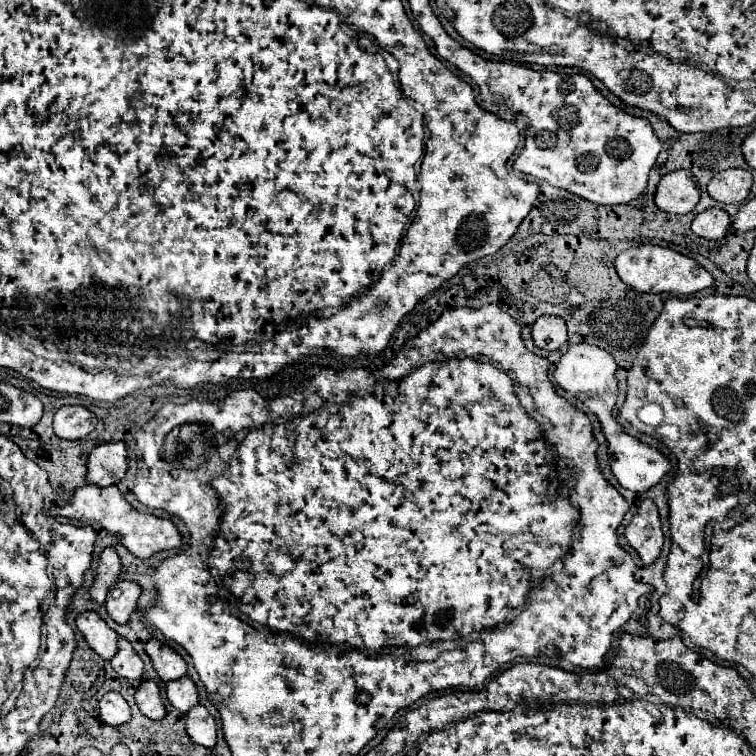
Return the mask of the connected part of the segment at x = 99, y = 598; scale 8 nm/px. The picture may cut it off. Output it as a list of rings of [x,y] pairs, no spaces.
[[[107,547],[107,549],[101,553],[101,561],[99,561],[99,569],[97,569],[95,583],[93,583],[93,587],[89,589],[91,599],[97,601],[97,603],[105,603],[109,587],[119,581],[119,573],[121,573],[119,555],[117,555],[115,547]]]

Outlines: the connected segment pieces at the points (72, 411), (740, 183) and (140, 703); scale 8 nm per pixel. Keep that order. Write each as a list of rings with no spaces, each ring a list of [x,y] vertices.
[[[65,405],[53,417],[53,431],[61,439],[83,439],[97,425],[97,417],[81,405]]]
[[[727,169],[713,175],[707,193],[721,203],[743,203],[751,189],[751,173],[743,169]]]
[[[145,679],[145,681],[139,685],[139,689],[137,689],[137,693],[135,693],[135,703],[137,703],[137,707],[141,709],[141,713],[143,713],[145,717],[149,717],[149,719],[159,721],[159,719],[165,717],[165,705],[163,705],[163,701],[161,701],[159,687],[157,687],[157,683],[151,681],[151,679]]]

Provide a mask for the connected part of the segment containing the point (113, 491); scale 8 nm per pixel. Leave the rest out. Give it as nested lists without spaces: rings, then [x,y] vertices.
[[[97,485],[79,487],[75,491],[73,499],[63,507],[53,507],[51,515],[61,515],[61,517],[67,517],[67,519],[77,519],[77,521],[97,521],[111,535],[119,537],[121,543],[135,557],[141,557],[141,559],[147,559],[147,557],[151,557],[159,551],[177,549],[177,547],[183,545],[183,537],[181,537],[179,529],[173,525],[171,519],[155,517],[147,511],[137,511],[135,507],[131,507],[131,503],[121,495],[121,491],[115,485],[111,485],[111,487],[97,487]]]

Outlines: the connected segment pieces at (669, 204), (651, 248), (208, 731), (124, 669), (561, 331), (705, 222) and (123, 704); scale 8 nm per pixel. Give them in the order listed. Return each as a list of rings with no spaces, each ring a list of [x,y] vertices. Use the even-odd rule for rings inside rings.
[[[673,171],[661,177],[655,193],[655,205],[661,211],[683,215],[691,213],[699,203],[699,187],[691,171]]]
[[[639,245],[639,247],[631,247],[623,253],[619,253],[615,259],[615,269],[617,269],[617,275],[621,277],[621,281],[639,293],[675,291],[681,295],[693,295],[693,293],[703,291],[713,285],[711,273],[705,271],[699,263],[695,263],[693,259],[689,259],[673,249],[659,247],[659,245]]]
[[[195,705],[187,713],[187,733],[193,739],[193,743],[203,745],[207,749],[215,747],[215,743],[217,743],[217,723],[215,723],[213,715],[203,705]]]
[[[123,637],[119,639],[119,651],[111,659],[111,665],[125,679],[141,679],[143,677],[143,661],[135,653],[131,643],[127,639],[123,639]]]
[[[545,315],[533,323],[531,339],[535,347],[545,349],[545,351],[555,351],[567,343],[567,327],[561,317]]]
[[[707,209],[693,219],[691,231],[703,239],[721,239],[727,233],[729,221],[731,219],[723,209]]]
[[[117,691],[107,693],[99,701],[99,707],[101,707],[101,719],[111,727],[121,727],[121,725],[129,723],[129,719],[131,719],[129,703]]]

